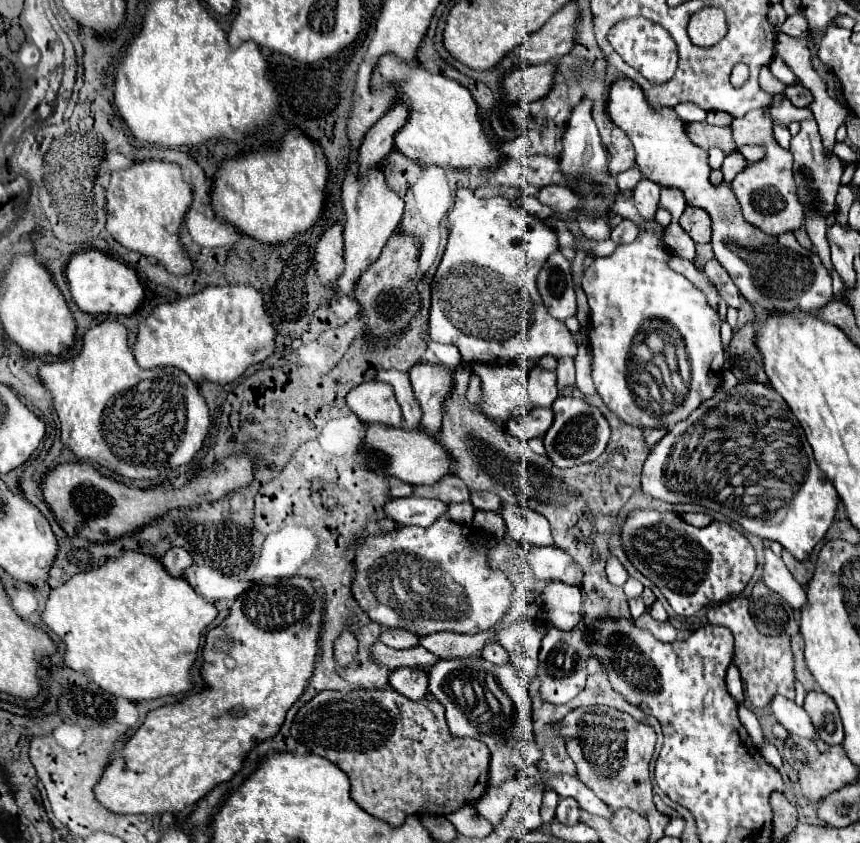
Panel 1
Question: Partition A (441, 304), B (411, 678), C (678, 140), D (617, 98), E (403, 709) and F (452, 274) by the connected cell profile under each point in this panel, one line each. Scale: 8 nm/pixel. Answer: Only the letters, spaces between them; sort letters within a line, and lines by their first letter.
A F
B
C D
E

